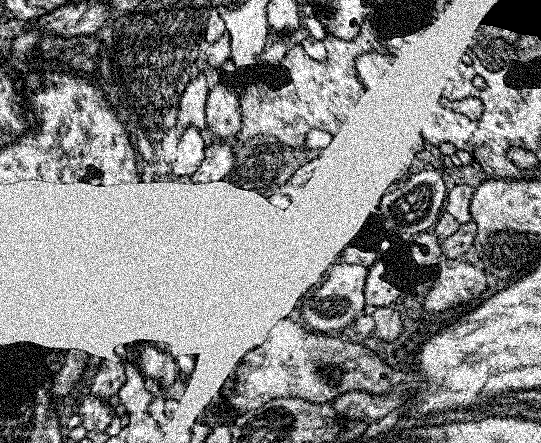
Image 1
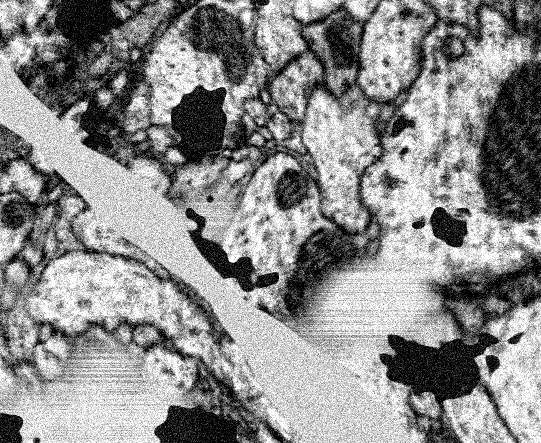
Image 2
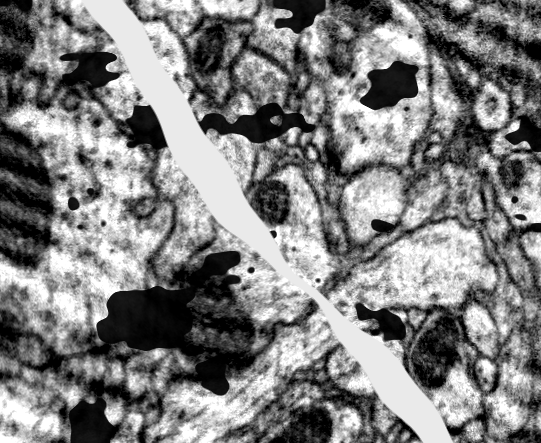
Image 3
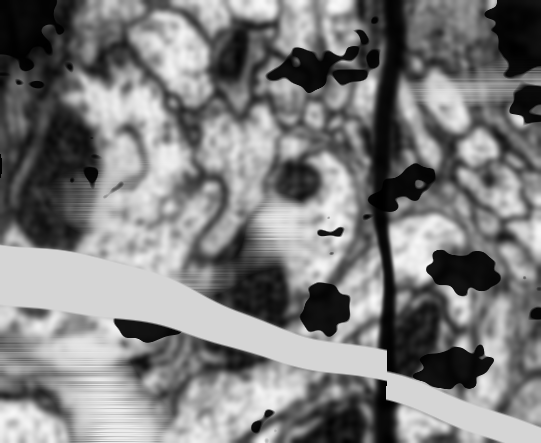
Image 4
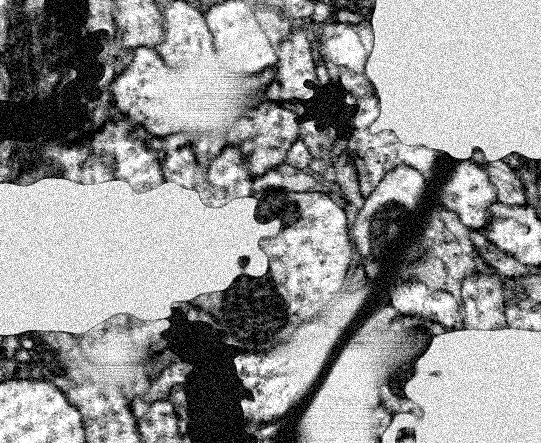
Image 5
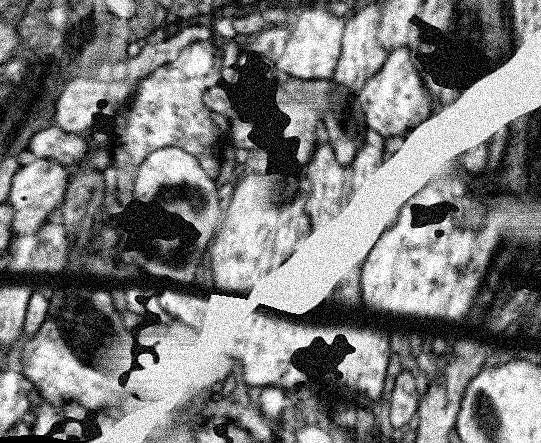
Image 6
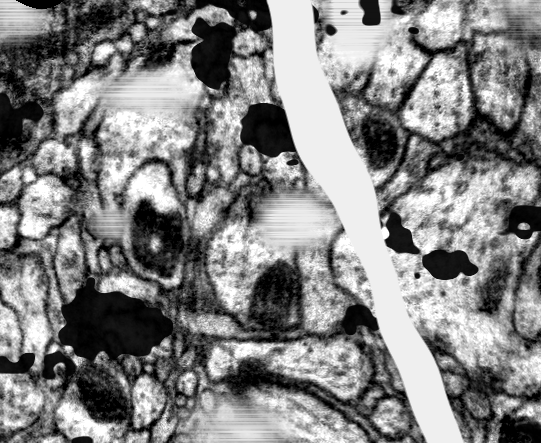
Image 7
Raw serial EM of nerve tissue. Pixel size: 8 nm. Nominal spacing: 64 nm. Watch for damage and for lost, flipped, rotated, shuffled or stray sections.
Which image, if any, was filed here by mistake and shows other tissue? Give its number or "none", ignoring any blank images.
1

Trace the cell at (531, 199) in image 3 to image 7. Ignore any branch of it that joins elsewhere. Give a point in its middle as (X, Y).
(43, 205)

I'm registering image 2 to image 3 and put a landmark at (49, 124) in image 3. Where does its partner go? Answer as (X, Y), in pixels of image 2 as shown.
(480, 71)

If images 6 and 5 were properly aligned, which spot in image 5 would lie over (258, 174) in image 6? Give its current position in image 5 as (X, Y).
(313, 194)

